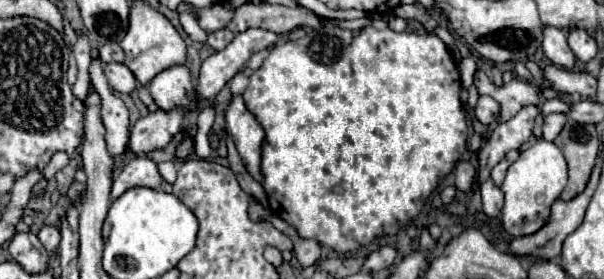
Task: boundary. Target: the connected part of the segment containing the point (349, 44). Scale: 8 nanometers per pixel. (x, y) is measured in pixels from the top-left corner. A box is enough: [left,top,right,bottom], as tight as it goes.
[243,26,467,254]

